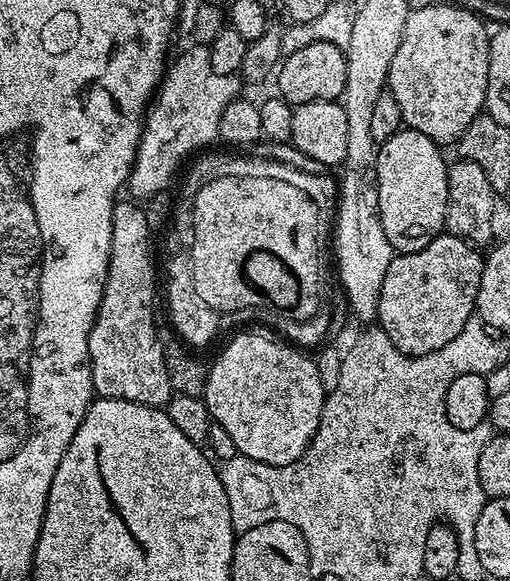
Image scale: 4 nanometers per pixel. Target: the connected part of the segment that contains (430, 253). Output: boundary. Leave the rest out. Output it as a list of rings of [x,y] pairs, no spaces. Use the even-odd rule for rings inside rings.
[[[447,232],[432,239],[432,243],[420,251],[395,255],[388,267],[388,275],[384,275],[384,287],[380,287],[376,321],[401,353],[408,357],[419,357],[440,351],[440,347],[452,343],[452,339],[464,331],[464,323],[468,323],[468,319],[476,313],[474,304],[480,291],[483,260],[483,254],[470,242]]]

